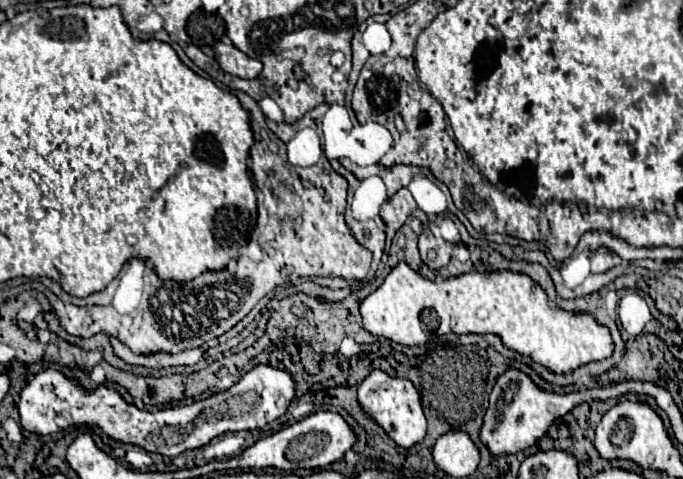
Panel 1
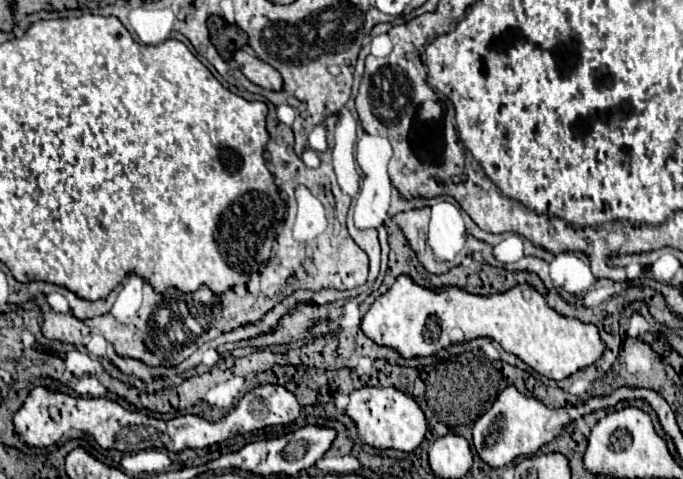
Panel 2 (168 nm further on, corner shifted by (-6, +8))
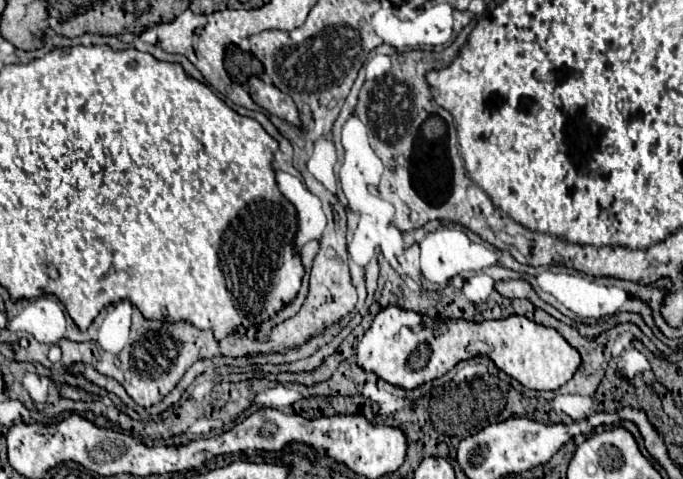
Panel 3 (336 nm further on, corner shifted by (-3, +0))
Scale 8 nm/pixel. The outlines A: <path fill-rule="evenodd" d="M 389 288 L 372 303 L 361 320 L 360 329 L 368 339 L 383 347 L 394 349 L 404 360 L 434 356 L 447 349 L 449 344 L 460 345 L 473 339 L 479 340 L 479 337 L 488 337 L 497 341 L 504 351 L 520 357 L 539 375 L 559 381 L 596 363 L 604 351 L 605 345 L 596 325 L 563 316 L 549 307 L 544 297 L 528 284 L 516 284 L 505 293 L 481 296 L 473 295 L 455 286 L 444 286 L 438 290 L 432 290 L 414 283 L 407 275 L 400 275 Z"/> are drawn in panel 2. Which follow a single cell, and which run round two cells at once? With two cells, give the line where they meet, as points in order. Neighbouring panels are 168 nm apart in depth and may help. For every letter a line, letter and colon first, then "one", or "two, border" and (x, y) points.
A: one

